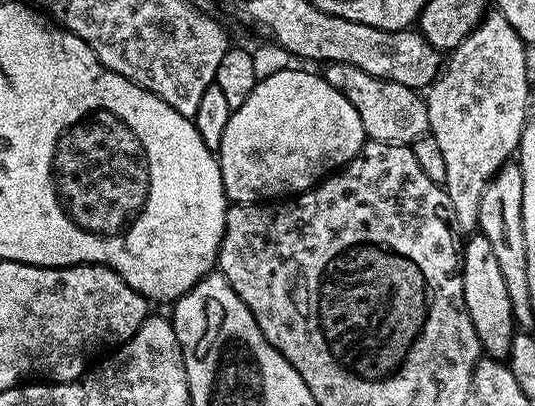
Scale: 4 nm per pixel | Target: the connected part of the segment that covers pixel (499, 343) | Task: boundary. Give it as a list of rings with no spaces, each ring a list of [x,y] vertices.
[[[472,234],[472,238],[468,242],[466,239],[461,246],[465,308],[469,312],[469,320],[473,320],[473,328],[477,328],[483,354],[503,360],[511,350],[513,336],[517,332],[517,323],[509,300],[509,288],[505,284],[505,276],[501,276],[501,268],[497,268],[497,255],[493,253],[493,244],[489,244],[483,234]]]

